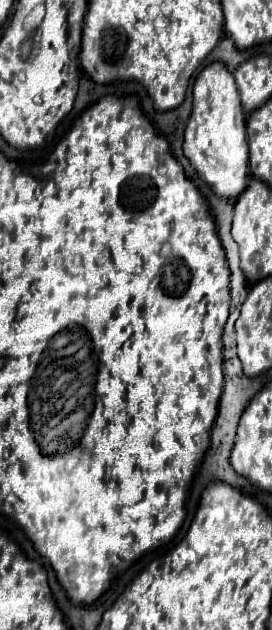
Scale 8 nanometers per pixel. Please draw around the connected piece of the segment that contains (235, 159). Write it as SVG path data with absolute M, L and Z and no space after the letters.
M224 62L208 64L194 82L192 114L184 132L184 156L192 162L198 176L222 198L236 198L248 184L246 114L234 76Z

